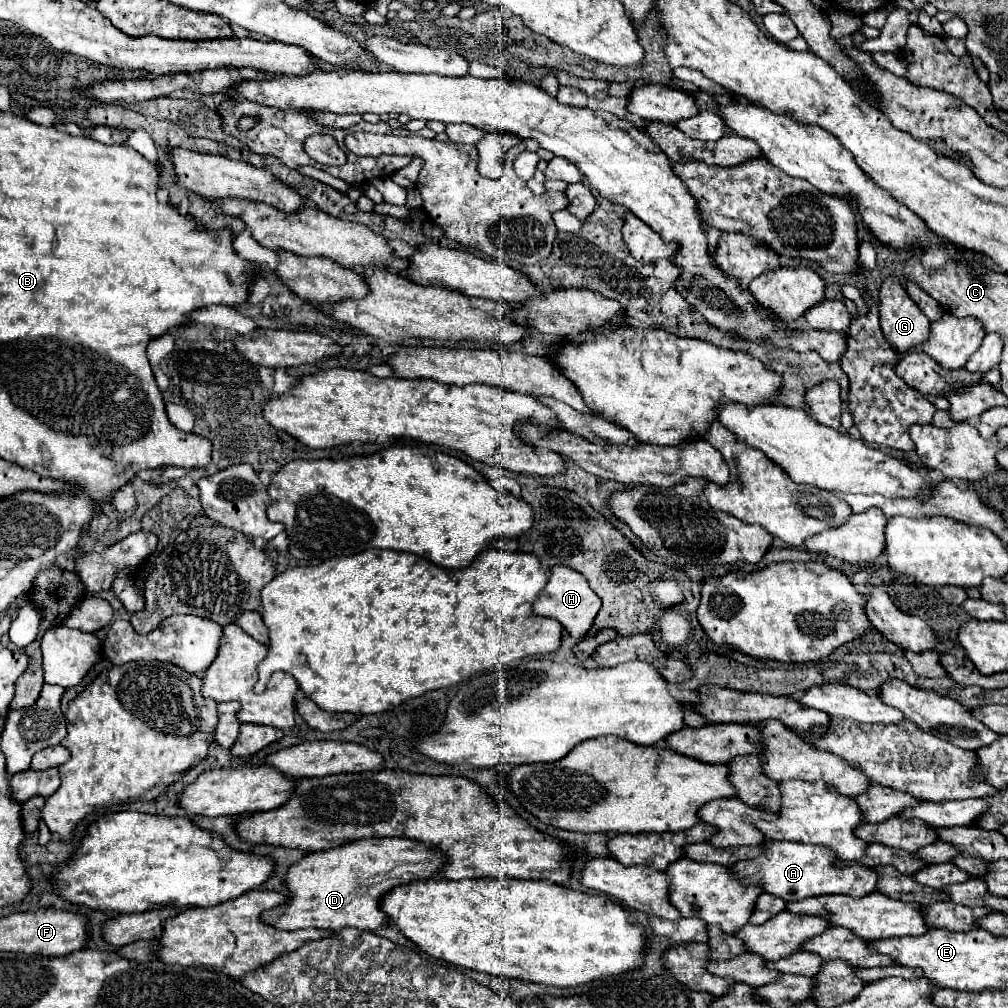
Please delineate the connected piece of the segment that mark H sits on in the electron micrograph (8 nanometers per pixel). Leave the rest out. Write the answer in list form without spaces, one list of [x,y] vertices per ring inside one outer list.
[[[556,566],[550,570],[548,584],[542,588],[538,600],[534,602],[534,612],[538,616],[548,616],[548,618],[558,620],[572,638],[582,640],[586,632],[590,630],[600,606],[602,606],[600,598],[592,592],[592,588],[588,586],[586,578],[580,572],[566,566]]]

